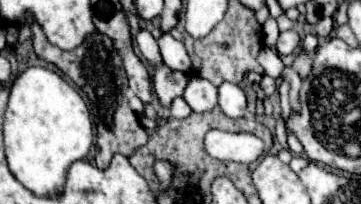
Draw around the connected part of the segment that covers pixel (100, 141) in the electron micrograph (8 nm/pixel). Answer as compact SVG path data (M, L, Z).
M38 23L32 25L32 41L34 41L34 51L40 59L54 63L62 73L66 73L74 83L82 81L80 87L86 93L86 97L92 103L92 115L94 115L94 123L96 123L96 165L100 169L104 169L112 155L122 153L126 157L130 157L138 147L142 147L148 141L148 133L146 129L140 125L138 115L130 109L126 95L122 93L122 85L124 85L124 65L122 59L112 43L112 39L108 39L102 33L96 33L92 37L88 37L78 49L62 53L56 51L56 45L48 43L42 27Z

